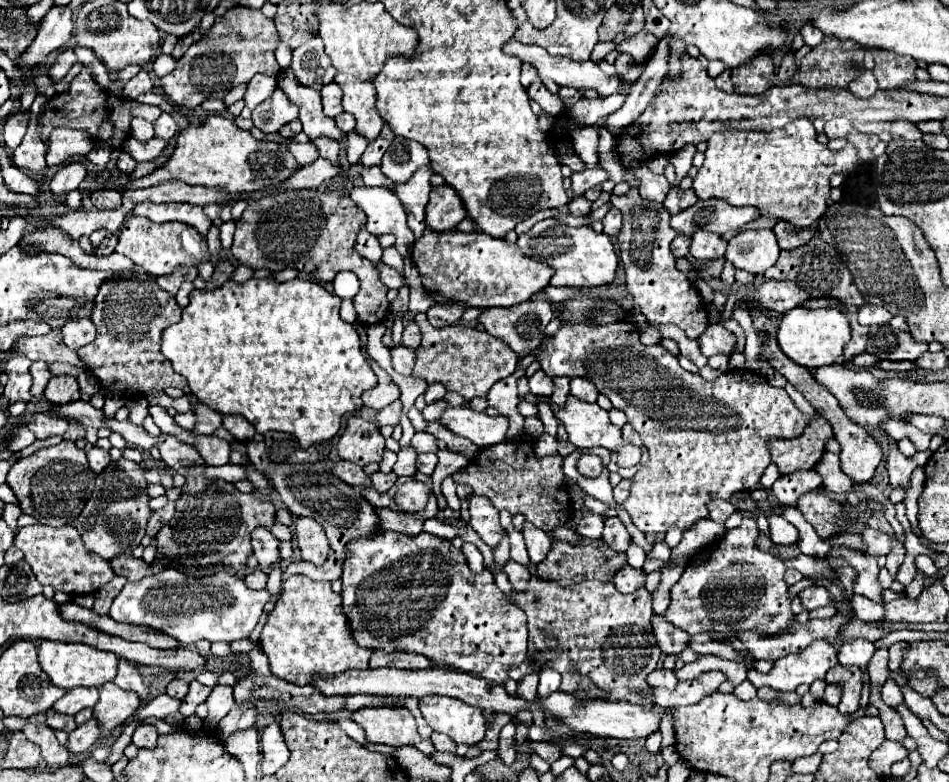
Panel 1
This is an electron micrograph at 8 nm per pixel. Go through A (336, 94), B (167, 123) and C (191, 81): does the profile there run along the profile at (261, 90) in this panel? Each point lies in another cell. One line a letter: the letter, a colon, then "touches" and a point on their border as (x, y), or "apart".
A: apart
B: apart
C: touches (262, 74)

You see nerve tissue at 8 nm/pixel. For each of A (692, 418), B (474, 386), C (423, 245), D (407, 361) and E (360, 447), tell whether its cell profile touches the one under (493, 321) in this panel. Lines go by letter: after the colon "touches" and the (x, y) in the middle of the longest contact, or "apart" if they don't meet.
A: touches (536, 347)
B: touches (503, 341)
C: touches (506, 306)
D: apart
E: apart

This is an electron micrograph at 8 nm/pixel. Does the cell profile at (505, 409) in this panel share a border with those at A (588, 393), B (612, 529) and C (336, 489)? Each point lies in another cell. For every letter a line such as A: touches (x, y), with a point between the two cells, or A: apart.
A: apart
B: apart
C: apart

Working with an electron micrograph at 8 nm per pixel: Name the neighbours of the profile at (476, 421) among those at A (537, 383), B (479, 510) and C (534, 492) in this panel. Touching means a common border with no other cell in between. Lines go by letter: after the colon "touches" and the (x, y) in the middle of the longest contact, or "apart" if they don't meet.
A: apart
B: apart
C: touches (493, 444)

